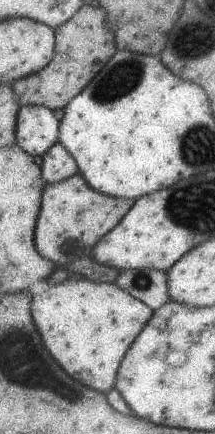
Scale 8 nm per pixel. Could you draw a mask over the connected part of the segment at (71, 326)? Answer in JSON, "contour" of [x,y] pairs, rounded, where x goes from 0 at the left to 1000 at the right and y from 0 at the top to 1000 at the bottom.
{"contour":[[[302,643],[247,654],[191,675],[149,677],[140,703],[153,744],[186,776],[200,776],[200,795],[237,813],[237,823],[381,887],[479,906],[530,892],[530,873],[572,816],[707,724],[693,705],[609,684],[544,654],[442,652],[405,643]]]}

